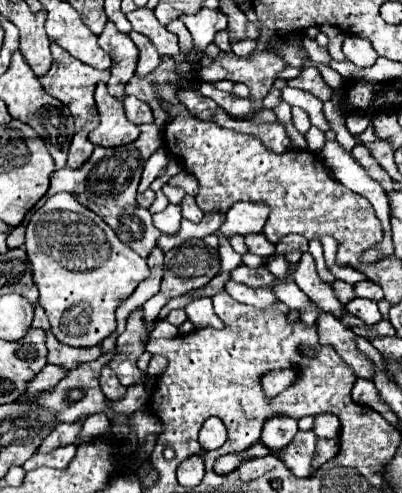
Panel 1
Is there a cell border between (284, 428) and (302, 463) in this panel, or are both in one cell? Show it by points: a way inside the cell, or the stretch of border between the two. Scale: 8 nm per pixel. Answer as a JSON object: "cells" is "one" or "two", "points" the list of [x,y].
{"cells":"two","points":[[274,453],[279,453],[281,452],[281,450],[287,448],[287,446],[291,444],[291,442],[295,439],[295,436],[300,431]]}

